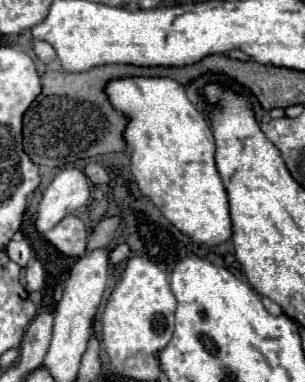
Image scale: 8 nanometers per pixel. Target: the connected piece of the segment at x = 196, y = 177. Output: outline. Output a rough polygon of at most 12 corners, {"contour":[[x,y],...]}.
{"contour":[[169,77],[107,81],[143,195],[191,241],[231,237],[203,113]]}

